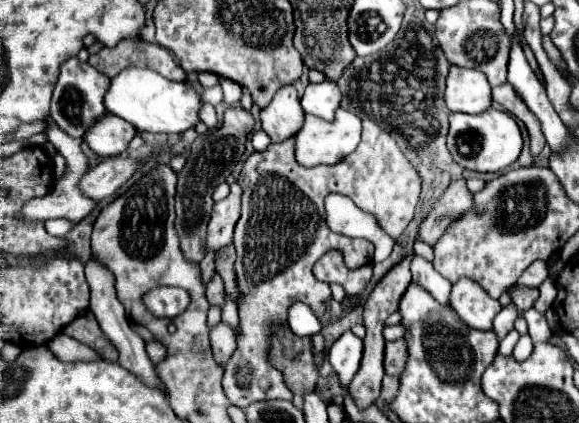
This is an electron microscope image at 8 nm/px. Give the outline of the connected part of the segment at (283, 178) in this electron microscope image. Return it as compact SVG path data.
M363 121L363 139L359 147L347 155L343 161L335 165L319 165L319 167L303 167L295 159L294 137L289 137L281 143L271 143L265 151L249 155L249 159L243 165L243 171L237 179L237 183L243 189L243 211L241 219L235 225L235 235L233 235L233 245L237 249L237 287L245 295L241 299L239 307L239 317L241 317L241 331L237 337L237 351L233 353L231 361L225 367L223 373L223 391L227 399L237 405L237 407L247 407L253 401L267 401L267 399L279 399L287 397L291 401L291 391L285 385L283 375L269 365L267 361L267 351L269 351L269 333L273 325L287 323L287 309L295 301L307 303L319 317L325 311L325 303L331 299L331 287L327 283L321 283L313 275L313 265L315 261L331 249L339 249L345 255L347 265L369 265L373 259L373 243L367 239L353 239L347 235L333 233L327 223L325 223L325 207L323 199L329 193L343 193L347 195L359 209L371 213L377 217L379 225L385 229L387 235L397 239L409 221L413 219L415 205L419 201L421 193L421 177L417 169L411 165L411 161L403 155L403 151L397 147L395 139L387 135L377 123L373 121Z

